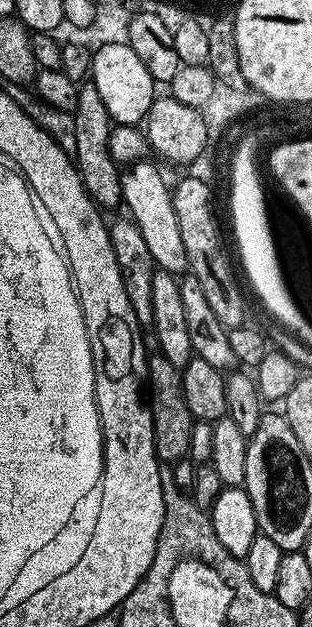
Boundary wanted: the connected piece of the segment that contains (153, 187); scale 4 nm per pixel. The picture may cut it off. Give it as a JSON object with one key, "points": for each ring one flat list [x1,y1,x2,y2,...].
{"points":[[149,162,133,163,123,173,124,203,128,208,127,215,130,217,137,230,146,238,146,247,156,259,157,265,163,271,173,274,184,274,189,271,190,265,186,246,182,242,182,230,178,228,178,214,174,214,172,205,172,188,164,181,164,176,156,172,156,168]]}

